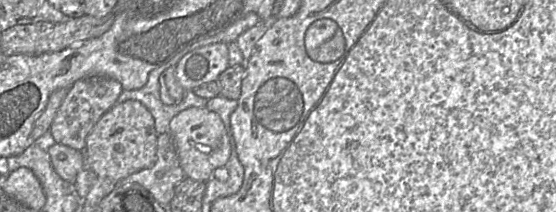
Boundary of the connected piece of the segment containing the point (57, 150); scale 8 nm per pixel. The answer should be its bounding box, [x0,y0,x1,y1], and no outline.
[47,141,86,183]

